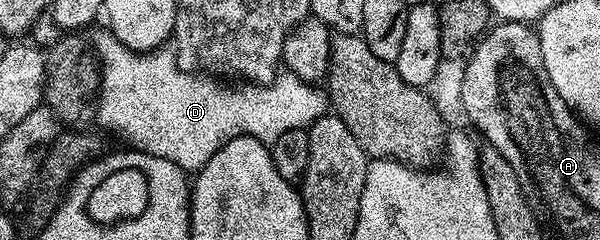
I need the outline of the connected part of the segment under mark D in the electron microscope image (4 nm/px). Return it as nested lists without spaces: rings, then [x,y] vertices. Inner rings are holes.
[[[102,28],[93,37],[93,49],[95,57],[99,60],[99,92],[97,95],[97,122],[103,125],[105,129],[112,130],[115,134],[120,134],[124,138],[128,147],[142,150],[145,154],[153,156],[161,156],[165,160],[173,160],[173,164],[177,164],[181,169],[188,172],[198,172],[211,157],[214,156],[220,148],[229,140],[233,140],[237,136],[253,136],[257,140],[268,144],[277,140],[277,136],[281,136],[281,132],[289,132],[293,128],[306,128],[315,122],[318,118],[322,118],[329,110],[329,99],[322,89],[316,88],[310,82],[302,82],[299,77],[290,72],[276,73],[275,79],[266,84],[243,84],[240,90],[230,90],[227,86],[222,86],[219,82],[210,82],[210,77],[204,76],[199,72],[188,72],[182,70],[179,61],[175,59],[174,49],[160,48],[157,50],[148,50],[140,52],[131,50],[125,44],[121,44],[121,40],[117,40],[117,36],[112,34],[110,29]]]

